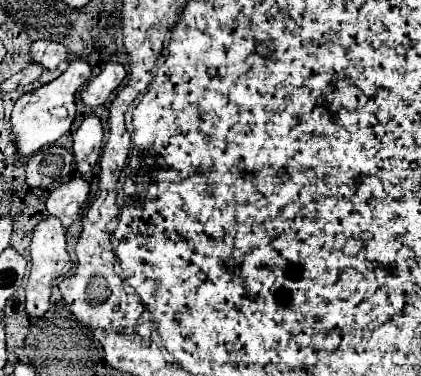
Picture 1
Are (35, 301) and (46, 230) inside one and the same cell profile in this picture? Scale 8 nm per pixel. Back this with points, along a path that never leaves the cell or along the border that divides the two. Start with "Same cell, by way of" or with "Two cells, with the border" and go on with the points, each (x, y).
Same cell, by way of (40, 289)

